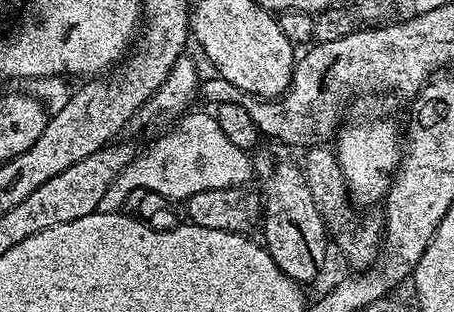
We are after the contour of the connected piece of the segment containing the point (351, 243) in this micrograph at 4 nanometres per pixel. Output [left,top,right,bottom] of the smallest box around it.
[301,144,383,272]

